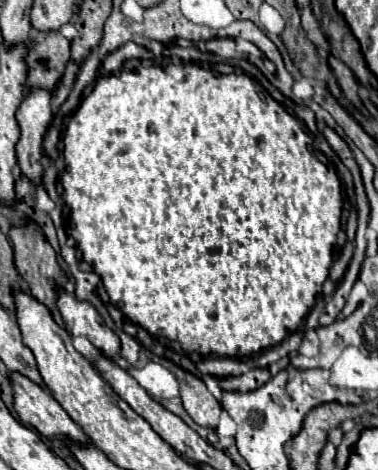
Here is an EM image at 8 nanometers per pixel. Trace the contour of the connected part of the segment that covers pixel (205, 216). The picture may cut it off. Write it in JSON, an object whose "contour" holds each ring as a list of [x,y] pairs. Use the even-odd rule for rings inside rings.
{"contour":[[[169,64],[167,68],[141,66],[137,72],[99,78],[65,130],[63,162],[65,170],[61,184],[63,200],[69,208],[69,230],[83,260],[101,278],[109,302],[151,336],[159,336],[161,330],[161,334],[167,340],[177,342],[185,354],[197,352],[201,356],[215,354],[237,358],[275,346],[301,326],[307,312],[313,308],[317,294],[321,294],[323,282],[333,264],[333,244],[341,230],[341,180],[329,168],[327,158],[317,150],[313,138],[305,132],[299,120],[287,114],[253,78],[245,74],[217,76],[197,64]]]}

